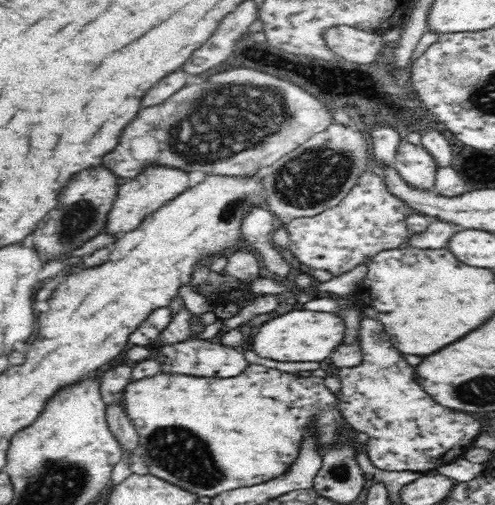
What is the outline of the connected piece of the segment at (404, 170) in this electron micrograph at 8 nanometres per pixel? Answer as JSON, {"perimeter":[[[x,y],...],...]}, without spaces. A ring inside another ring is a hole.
{"perimeter":[[[407,137],[400,138],[395,160],[391,165],[411,186],[427,190],[434,185],[438,169],[435,157],[423,145],[413,144]]]}

